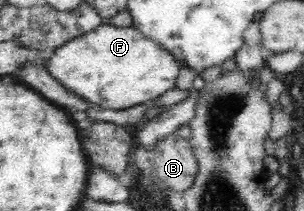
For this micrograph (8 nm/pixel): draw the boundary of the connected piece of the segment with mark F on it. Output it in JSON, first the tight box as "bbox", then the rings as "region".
{"bbox":[43,23,181,109],"region":[[[103,23],[99,24],[99,27],[94,28],[93,31],[86,32],[85,35],[81,35],[75,37],[75,39],[69,40],[65,45],[58,47],[53,50],[53,55],[48,59],[47,66],[43,66],[55,80],[59,80],[59,84],[63,84],[65,88],[69,88],[69,90],[75,92],[75,94],[79,95],[79,98],[83,98],[87,100],[87,102],[91,102],[91,104],[95,104],[102,108],[109,109],[127,109],[128,107],[133,107],[139,104],[145,104],[150,100],[157,99],[160,95],[163,95],[168,89],[175,88],[175,79],[177,79],[177,75],[179,75],[179,71],[181,71],[181,64],[170,52],[167,48],[158,44],[156,40],[149,39],[143,33],[140,33],[136,28],[131,26],[128,27],[117,27],[116,24]]]}

